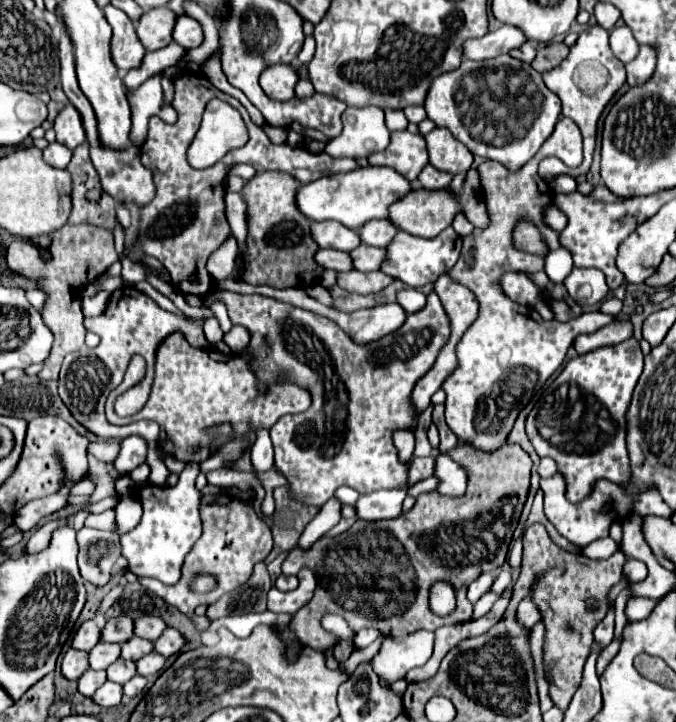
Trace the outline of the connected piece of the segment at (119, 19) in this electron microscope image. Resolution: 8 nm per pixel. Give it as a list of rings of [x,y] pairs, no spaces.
[[[112,5],[104,7],[106,21],[112,27],[112,61],[120,71],[128,71],[132,67],[140,65],[140,59],[144,57],[146,49],[136,37],[134,23],[128,19],[128,15]]]

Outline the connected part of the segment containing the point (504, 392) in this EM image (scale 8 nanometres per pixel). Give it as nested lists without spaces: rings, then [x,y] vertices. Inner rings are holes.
[[[560,119],[554,127],[552,137],[540,147],[540,151],[518,171],[508,171],[506,167],[502,167],[496,161],[484,161],[478,165],[478,173],[480,173],[480,191],[482,191],[482,199],[486,203],[488,209],[488,227],[486,229],[474,229],[470,235],[462,237],[462,253],[458,263],[448,271],[448,277],[454,279],[456,283],[468,287],[476,299],[478,299],[478,317],[476,321],[466,329],[466,333],[462,335],[460,343],[456,345],[456,359],[458,365],[456,369],[444,379],[442,389],[446,393],[446,423],[448,427],[458,435],[460,441],[470,441],[474,447],[484,449],[484,451],[494,451],[498,449],[506,437],[508,437],[508,425],[514,425],[514,419],[518,417],[518,411],[532,399],[532,395],[542,389],[542,385],[546,383],[546,379],[562,365],[568,347],[572,345],[572,341],[576,339],[576,335],[580,333],[592,333],[608,323],[614,321],[612,315],[604,315],[600,311],[584,311],[580,317],[574,317],[570,321],[546,321],[542,319],[536,309],[532,307],[524,307],[518,303],[512,303],[504,291],[500,289],[500,279],[504,273],[509,271],[535,273],[542,271],[542,259],[536,255],[524,255],[520,251],[516,251],[512,247],[512,239],[510,233],[514,229],[514,223],[520,217],[526,217],[530,221],[534,221],[538,225],[546,244],[550,250],[560,249],[560,233],[552,229],[548,229],[544,223],[544,211],[550,207],[552,203],[552,195],[548,185],[544,185],[544,179],[540,179],[538,171],[538,163],[544,157],[558,157],[562,159],[565,165],[574,168],[582,163],[582,135],[580,129],[576,127],[576,123],[572,123],[572,119]],[[516,367],[520,367],[520,383],[506,383],[506,375],[510,375]]]

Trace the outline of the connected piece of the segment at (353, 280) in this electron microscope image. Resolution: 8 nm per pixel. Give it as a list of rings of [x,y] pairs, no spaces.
[[[346,271],[336,275],[336,285],[350,291],[350,293],[378,293],[384,289],[388,283],[392,283],[392,277],[384,275],[382,271],[370,271],[370,273],[360,273],[360,271]]]

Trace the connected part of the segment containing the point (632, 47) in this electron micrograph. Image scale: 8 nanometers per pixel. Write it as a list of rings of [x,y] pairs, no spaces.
[[[620,25],[620,27],[612,29],[612,33],[610,33],[610,49],[622,63],[628,63],[628,61],[632,61],[636,57],[638,43],[636,43],[632,31],[626,25]]]

